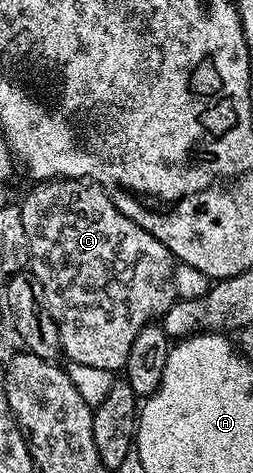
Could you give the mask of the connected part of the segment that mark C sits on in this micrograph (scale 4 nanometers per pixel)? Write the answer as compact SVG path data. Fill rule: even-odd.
M53 179L40 181L19 204L28 238L32 274L42 281L42 293L52 320L58 325L63 358L68 363L91 365L113 373L123 372L130 345L144 327L159 320L177 302L172 273L174 260L166 245L126 217L110 197L91 181Z

